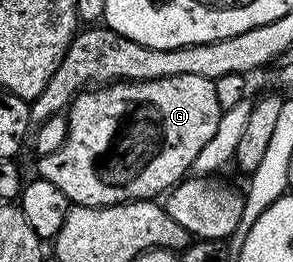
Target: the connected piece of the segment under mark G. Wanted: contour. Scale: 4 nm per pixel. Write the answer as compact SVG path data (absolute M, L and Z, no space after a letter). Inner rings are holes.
M173 75L152 81L112 81L105 85L88 88L77 94L66 110L67 134L65 135L65 143L61 143L61 147L57 151L53 151L53 155L38 158L38 176L44 181L53 183L53 187L58 187L60 191L65 191L71 205L97 207L98 205L120 205L126 201L145 201L158 198L160 196L158 193L166 194L191 173L191 164L197 159L201 147L205 147L205 143L209 143L209 139L213 139L213 131L217 131L217 123L222 113L223 109L217 103L215 83L205 75Z

